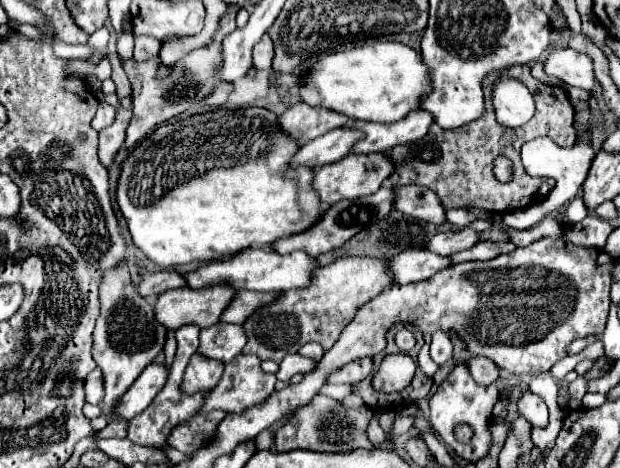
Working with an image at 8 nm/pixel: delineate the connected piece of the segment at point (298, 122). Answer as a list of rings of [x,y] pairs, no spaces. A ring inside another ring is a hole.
[[[296,102],[278,118],[282,132],[292,136],[298,144],[310,142],[346,122],[348,118],[342,118],[342,114],[334,114],[332,110],[314,110],[304,102]]]

